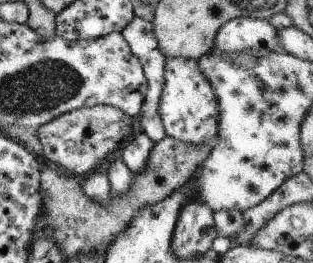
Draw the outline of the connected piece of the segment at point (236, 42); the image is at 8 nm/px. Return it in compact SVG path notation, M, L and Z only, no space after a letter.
M236 17L225 22L214 39L217 50L226 54L248 53L263 57L278 48L276 30L266 19Z

